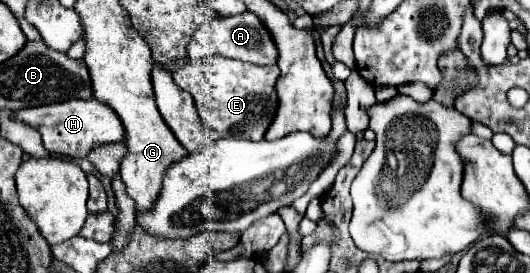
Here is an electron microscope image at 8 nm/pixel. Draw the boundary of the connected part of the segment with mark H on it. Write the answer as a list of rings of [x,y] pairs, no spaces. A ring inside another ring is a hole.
[[[94,97],[22,109],[16,111],[16,117],[42,133],[42,141],[48,153],[58,153],[72,159],[84,159],[90,149],[98,145],[124,143],[126,137],[126,131],[122,131],[122,121],[118,121],[118,113],[114,113],[114,109],[110,109],[108,105],[98,103]]]

